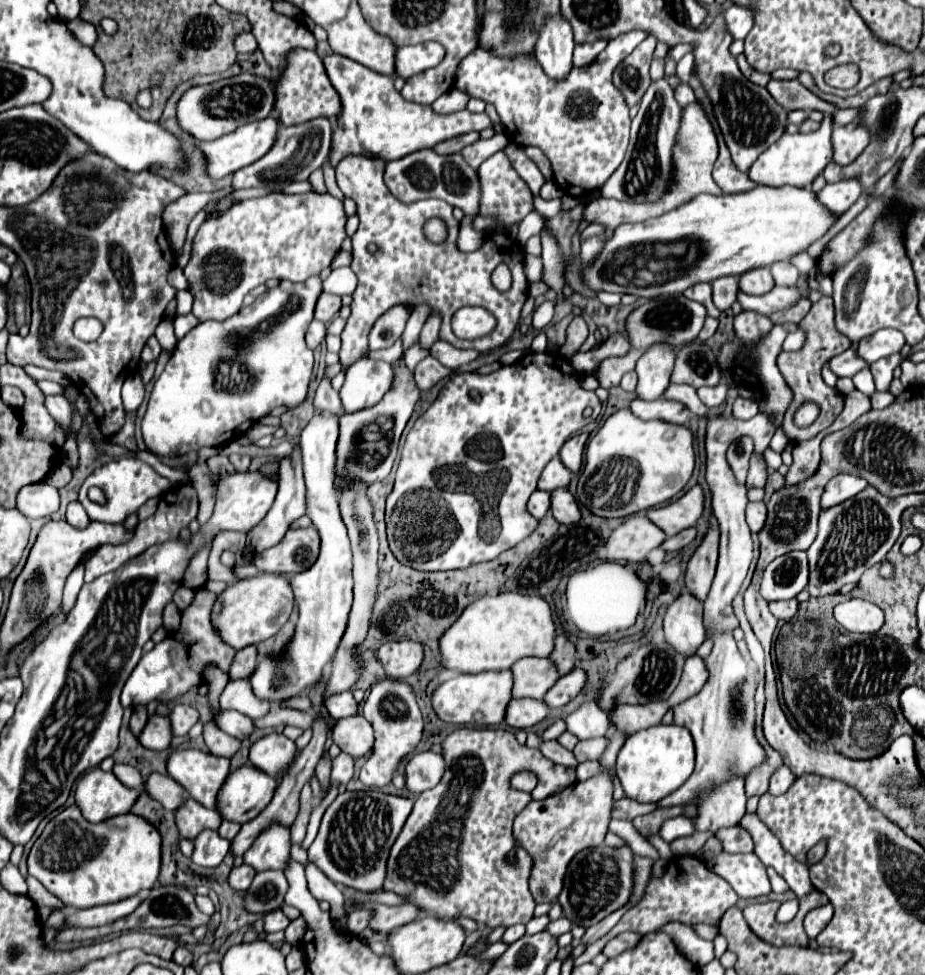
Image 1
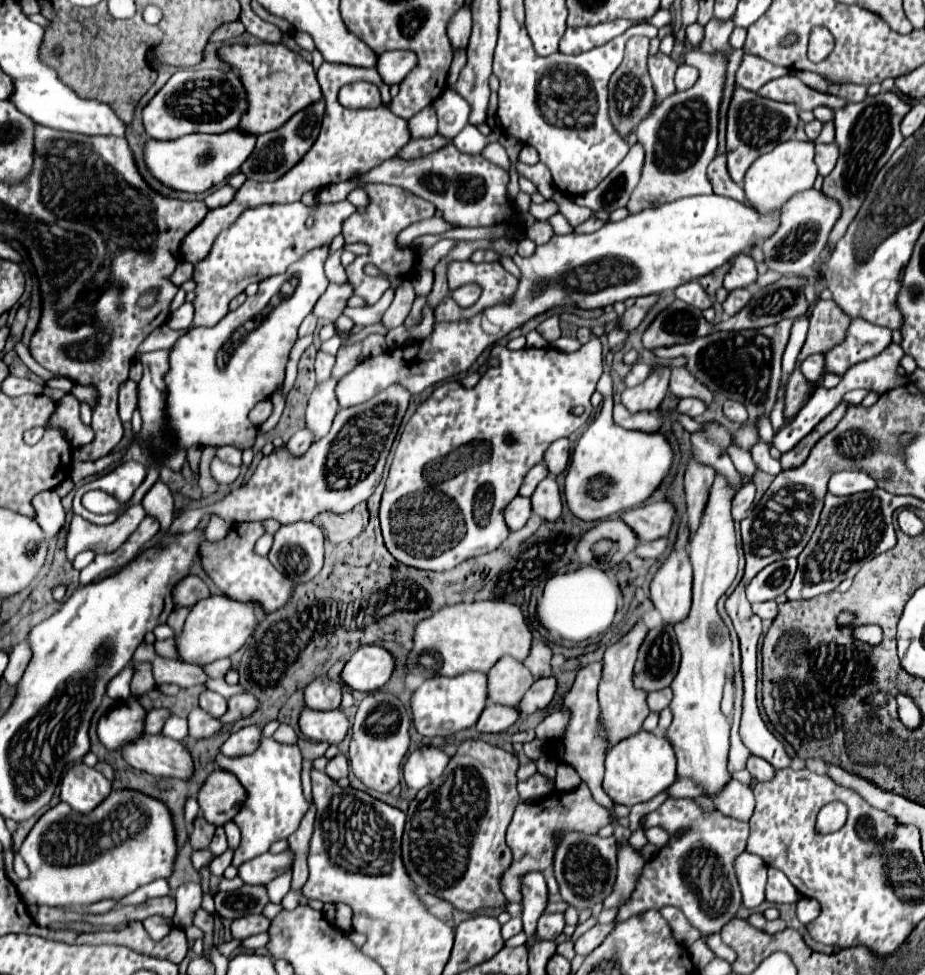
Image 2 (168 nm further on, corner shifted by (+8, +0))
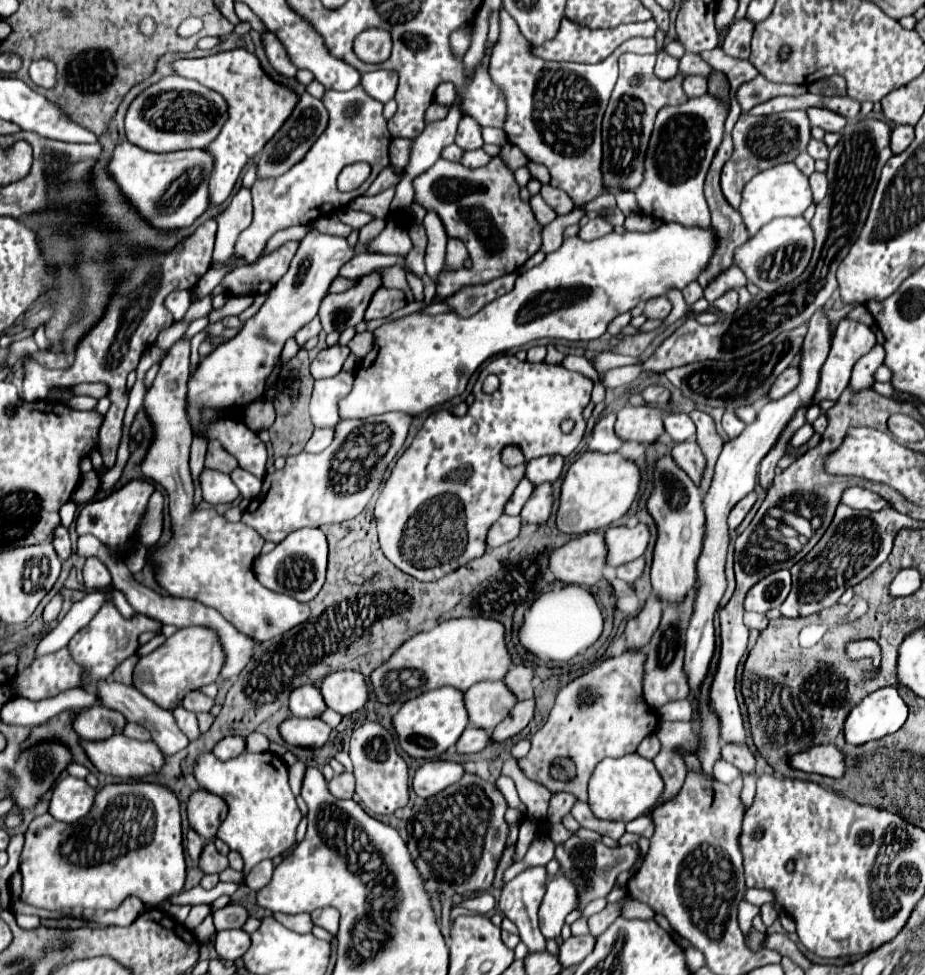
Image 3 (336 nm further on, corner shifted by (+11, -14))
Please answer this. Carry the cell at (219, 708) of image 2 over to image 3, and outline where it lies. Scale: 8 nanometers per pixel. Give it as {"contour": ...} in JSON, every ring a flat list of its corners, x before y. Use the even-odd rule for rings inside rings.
{"contour":[[191,691,185,695,183,699,183,707,193,711,193,713,199,713,199,711,209,711,213,707,213,699,207,697,205,693,201,691]]}

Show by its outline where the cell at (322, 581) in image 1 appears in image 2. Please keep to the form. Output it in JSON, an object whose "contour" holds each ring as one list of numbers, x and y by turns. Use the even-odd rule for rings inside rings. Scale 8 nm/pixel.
{"contour":[[328,379,324,383,318,383,310,395,306,409,306,429,314,435,314,441,322,439,328,433,332,419,340,409,334,395,334,387,336,387,336,379]]}

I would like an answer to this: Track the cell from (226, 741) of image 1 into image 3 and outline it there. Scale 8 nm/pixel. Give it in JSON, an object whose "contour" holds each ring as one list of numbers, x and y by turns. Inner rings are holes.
{"contour":[[175,707,173,709,173,717,179,725,179,729,193,741,197,739,201,733,199,733,199,727,197,727,197,719,195,719,195,713,193,711,185,711,183,707]]}

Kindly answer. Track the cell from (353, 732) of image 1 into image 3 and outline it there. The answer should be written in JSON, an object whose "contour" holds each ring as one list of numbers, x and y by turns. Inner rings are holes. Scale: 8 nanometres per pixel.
{"contour":[[289,717,279,725,279,733,289,745,321,747,329,739,331,727,325,725,319,717,313,717,313,719]]}

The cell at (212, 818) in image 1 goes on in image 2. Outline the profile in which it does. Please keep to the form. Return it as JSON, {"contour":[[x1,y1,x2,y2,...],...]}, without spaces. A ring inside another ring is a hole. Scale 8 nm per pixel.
{"contour":[[198,815,198,817,196,817,196,823,192,825,192,831,190,831,190,835,188,835,190,845,192,845,194,849,206,849,208,843,210,843,210,839,212,839,212,835,214,835,214,829,216,829,216,825,204,821,204,817]]}

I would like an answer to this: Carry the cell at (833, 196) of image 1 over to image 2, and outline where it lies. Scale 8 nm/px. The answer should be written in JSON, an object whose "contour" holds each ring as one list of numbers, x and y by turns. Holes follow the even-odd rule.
{"contour":[[808,189,802,193,796,193,792,199,788,199,782,205,780,215,780,229,762,243,762,251,766,255,766,265,778,273,790,273,790,275,808,275,812,263,816,261,818,253,828,241,828,235,838,221,842,209,840,203,834,197,824,197,824,191]]}

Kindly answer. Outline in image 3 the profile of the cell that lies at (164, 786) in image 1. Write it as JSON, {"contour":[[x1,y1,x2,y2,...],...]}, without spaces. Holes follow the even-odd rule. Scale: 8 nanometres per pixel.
{"contour":[[191,829,191,831,187,833,187,853,189,853,191,859,197,863,201,851,203,851,203,839]]}

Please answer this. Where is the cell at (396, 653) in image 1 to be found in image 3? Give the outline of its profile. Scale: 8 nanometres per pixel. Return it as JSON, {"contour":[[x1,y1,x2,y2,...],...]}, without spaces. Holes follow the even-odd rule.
{"contour":[[335,671,333,675,327,675,321,681,319,691,327,707,343,717,361,709,369,695,367,683,357,671]]}

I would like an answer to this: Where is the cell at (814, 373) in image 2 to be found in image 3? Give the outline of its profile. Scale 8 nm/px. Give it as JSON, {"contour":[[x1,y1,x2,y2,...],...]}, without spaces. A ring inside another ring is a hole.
{"contour":[[789,367,787,371,783,371,783,373,777,377,777,381,773,383,773,387,769,389,767,399,773,401,773,399,779,399,779,397,787,395,797,383,799,383,799,369,797,369,797,367]]}

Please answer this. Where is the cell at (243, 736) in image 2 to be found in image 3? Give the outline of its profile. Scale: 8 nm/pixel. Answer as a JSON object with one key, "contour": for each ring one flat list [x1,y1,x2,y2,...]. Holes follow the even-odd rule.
{"contour":[[229,735,229,737,221,739,221,741,213,747,213,753,215,753,219,759,223,759,223,761,233,759,233,757,241,755,243,751,245,751,245,741,243,741,243,737,235,737,235,735]]}

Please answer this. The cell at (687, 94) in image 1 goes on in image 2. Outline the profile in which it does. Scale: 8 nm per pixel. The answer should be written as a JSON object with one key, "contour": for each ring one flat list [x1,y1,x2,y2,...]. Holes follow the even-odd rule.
{"contour":[[682,63,676,71,676,77,674,77,674,83,676,83,676,91,684,91,688,87,692,87,698,79,698,69,692,67,692,65,686,65]]}

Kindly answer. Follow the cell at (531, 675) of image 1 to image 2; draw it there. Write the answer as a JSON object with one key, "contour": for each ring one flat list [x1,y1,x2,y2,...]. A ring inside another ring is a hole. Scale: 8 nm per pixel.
{"contour":[[502,657,488,671,488,699,498,705,518,707,524,693,532,687,534,677,528,667,512,657]]}

